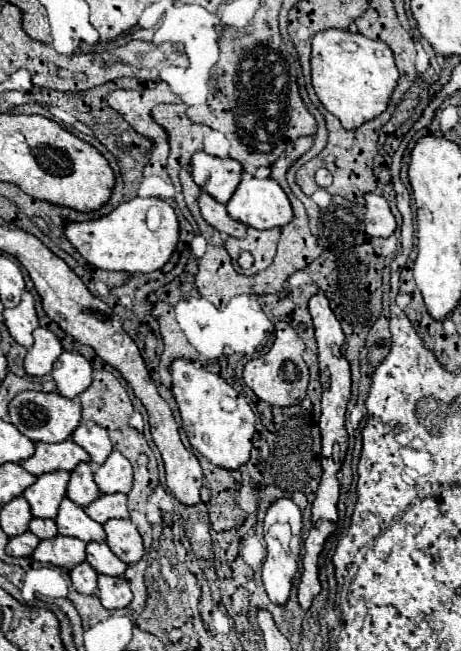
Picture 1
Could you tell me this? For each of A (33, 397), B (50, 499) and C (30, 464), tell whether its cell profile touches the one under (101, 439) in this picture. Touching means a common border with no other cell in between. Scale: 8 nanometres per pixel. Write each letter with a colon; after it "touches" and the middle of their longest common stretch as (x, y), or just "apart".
A: touches (75, 428)
B: apart
C: touches (82, 448)

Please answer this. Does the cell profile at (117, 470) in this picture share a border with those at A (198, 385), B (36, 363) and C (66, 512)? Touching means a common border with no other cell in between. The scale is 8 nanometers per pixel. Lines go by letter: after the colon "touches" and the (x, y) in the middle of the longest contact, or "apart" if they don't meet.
A: apart
B: apart
C: apart

